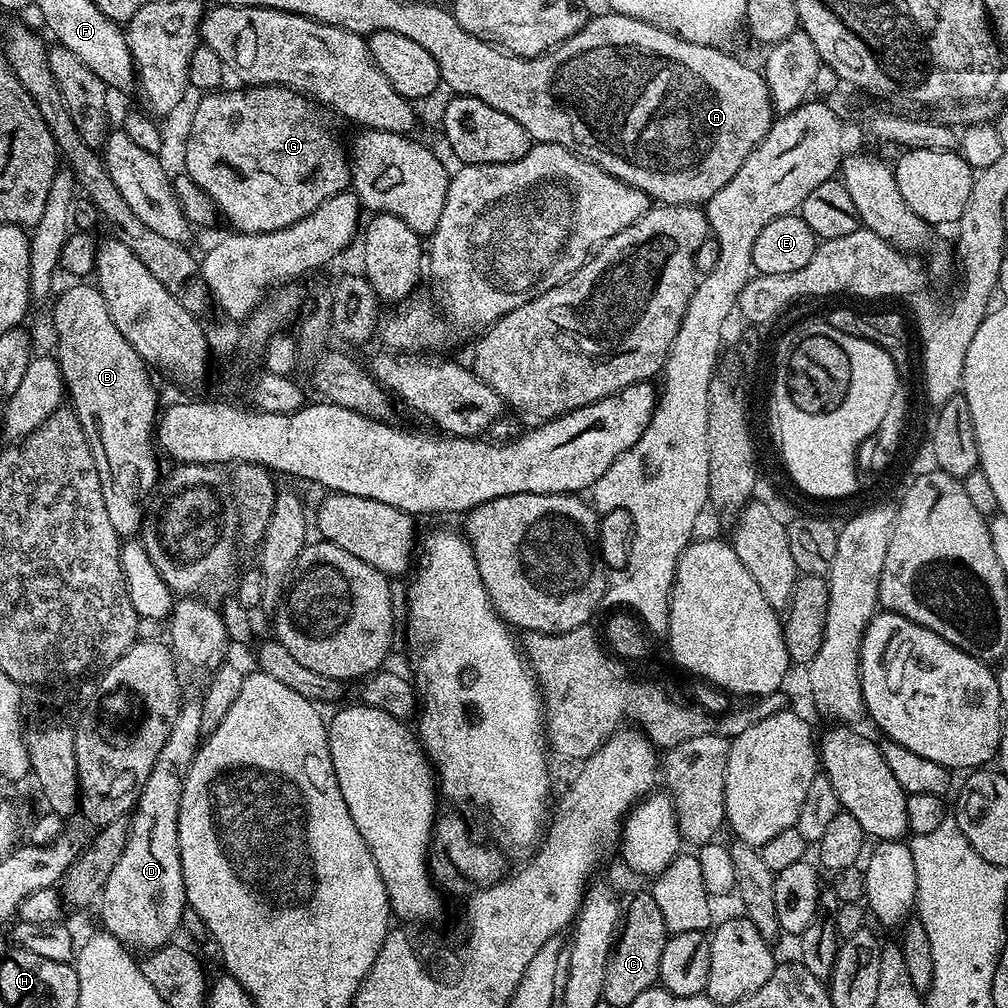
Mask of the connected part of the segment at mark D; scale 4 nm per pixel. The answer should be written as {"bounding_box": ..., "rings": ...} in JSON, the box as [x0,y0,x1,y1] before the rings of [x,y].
{"bounding_box":[98,699,202,950],"rings":[[[185,699],[180,705],[178,714],[172,723],[170,738],[166,738],[166,746],[162,746],[162,754],[158,754],[158,762],[154,762],[154,770],[150,770],[150,778],[146,778],[146,786],[142,786],[140,796],[136,799],[136,807],[130,813],[126,846],[104,883],[104,891],[98,897],[100,904],[100,920],[103,931],[118,938],[120,943],[129,949],[144,948],[151,950],[169,943],[172,936],[180,928],[180,919],[186,913],[184,898],[184,879],[182,878],[182,862],[178,846],[178,806],[182,798],[184,773],[194,758],[196,749],[202,743],[200,735],[202,710],[199,699]]]}

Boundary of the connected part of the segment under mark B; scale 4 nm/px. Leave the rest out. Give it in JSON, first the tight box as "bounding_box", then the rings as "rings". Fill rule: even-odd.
{"bounding_box":[52,282,162,538],"rings":[[[92,282],[73,284],[73,288],[55,297],[56,305],[52,308],[52,328],[56,331],[54,357],[60,364],[67,399],[72,399],[70,407],[78,422],[82,422],[94,454],[110,526],[114,526],[117,536],[132,538],[140,531],[146,501],[162,476],[156,465],[158,448],[154,443],[158,423],[156,388],[148,377],[149,365],[122,338],[122,330],[114,326],[99,288]]]}

